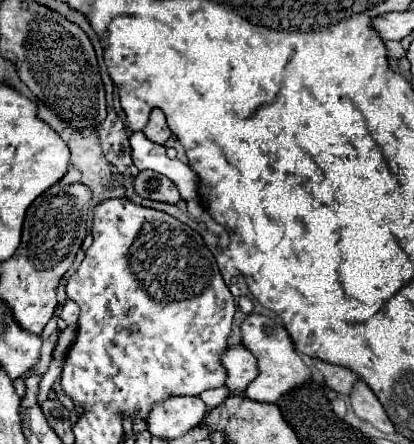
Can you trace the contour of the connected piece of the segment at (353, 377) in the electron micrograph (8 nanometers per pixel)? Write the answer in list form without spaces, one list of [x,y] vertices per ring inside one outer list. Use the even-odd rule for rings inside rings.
[[[315,359],[315,365],[317,369],[323,373],[325,377],[325,383],[337,391],[337,393],[343,393],[343,395],[349,395],[355,381],[359,379],[359,375],[347,367],[339,367],[339,365],[331,365],[331,363],[325,363],[321,359]]]

